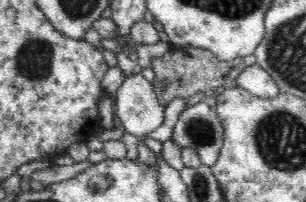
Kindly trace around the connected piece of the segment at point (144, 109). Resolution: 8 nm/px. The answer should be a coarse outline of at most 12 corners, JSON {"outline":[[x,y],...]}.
{"outline":[[125,75],[115,112],[125,132],[147,138],[165,109],[146,78]]}

